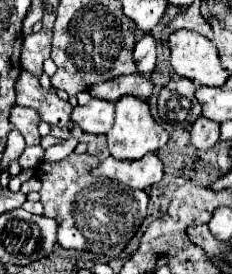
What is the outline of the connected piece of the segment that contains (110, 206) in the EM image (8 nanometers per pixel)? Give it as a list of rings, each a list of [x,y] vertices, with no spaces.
[[[70,153],[66,159],[56,163],[42,161],[36,167],[36,177],[42,181],[40,203],[44,205],[44,215],[58,221],[56,241],[60,247],[118,257],[146,219],[148,195],[132,189],[114,193],[94,189],[94,177],[90,175],[92,169],[94,157],[88,153]]]

